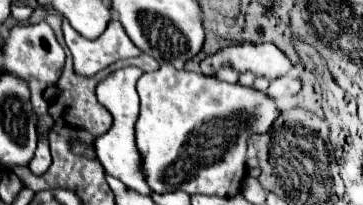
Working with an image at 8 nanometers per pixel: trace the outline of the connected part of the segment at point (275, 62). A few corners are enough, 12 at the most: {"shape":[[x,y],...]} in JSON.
{"shape":[[271,42],[233,44],[201,62],[215,76],[231,62],[269,80],[287,74],[291,60]]}

